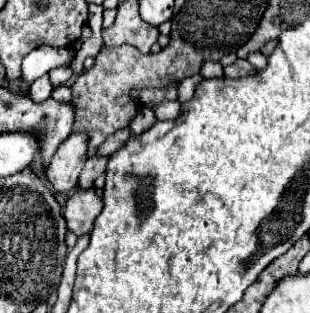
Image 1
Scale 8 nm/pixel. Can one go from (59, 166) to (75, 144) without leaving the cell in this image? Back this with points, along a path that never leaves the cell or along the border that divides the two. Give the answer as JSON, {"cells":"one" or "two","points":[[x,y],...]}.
{"cells":"one","points":[[68,155]]}

